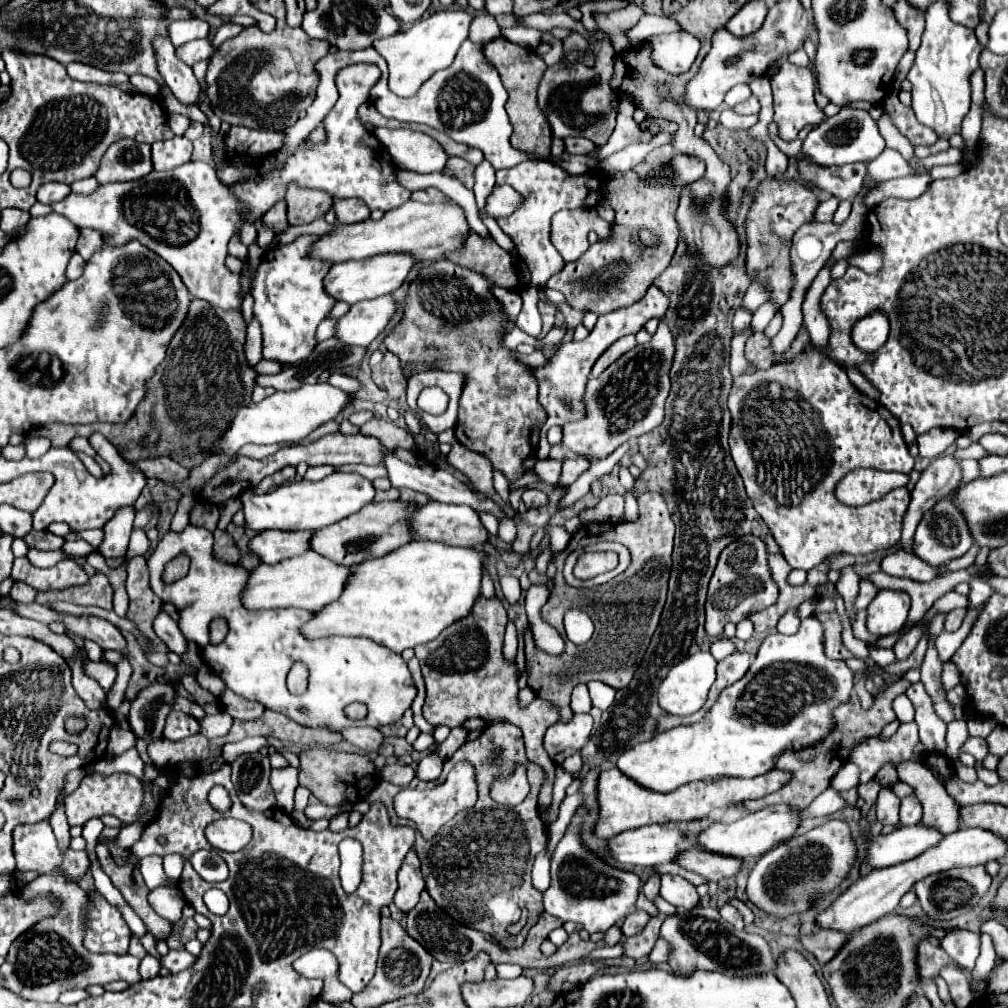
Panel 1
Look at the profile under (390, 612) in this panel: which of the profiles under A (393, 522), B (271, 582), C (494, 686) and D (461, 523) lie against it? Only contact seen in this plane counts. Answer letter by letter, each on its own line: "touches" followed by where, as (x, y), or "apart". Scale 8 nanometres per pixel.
A: touches (384, 554)
B: touches (342, 591)
C: touches (448, 626)
D: touches (444, 543)

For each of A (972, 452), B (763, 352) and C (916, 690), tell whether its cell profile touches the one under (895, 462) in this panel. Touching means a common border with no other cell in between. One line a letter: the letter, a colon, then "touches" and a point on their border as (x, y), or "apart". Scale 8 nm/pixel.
A: apart
B: touches (765, 368)
C: apart

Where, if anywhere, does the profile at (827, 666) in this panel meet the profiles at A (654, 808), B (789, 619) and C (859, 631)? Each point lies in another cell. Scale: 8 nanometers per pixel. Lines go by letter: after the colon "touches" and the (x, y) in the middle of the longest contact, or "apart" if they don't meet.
A: touches (689, 782)
B: touches (789, 634)
C: apart

